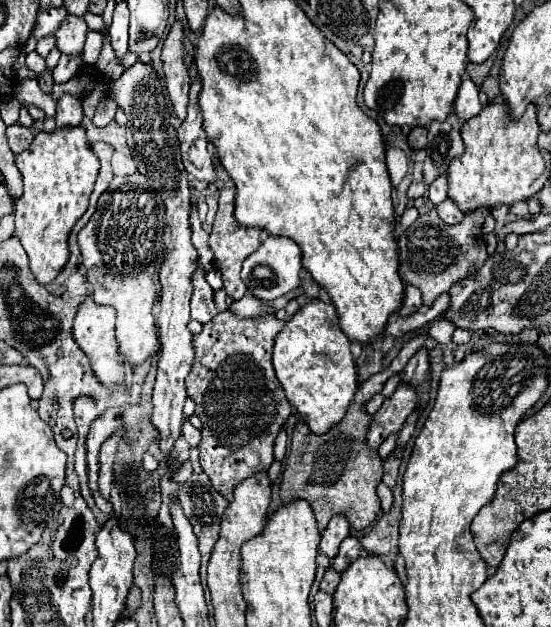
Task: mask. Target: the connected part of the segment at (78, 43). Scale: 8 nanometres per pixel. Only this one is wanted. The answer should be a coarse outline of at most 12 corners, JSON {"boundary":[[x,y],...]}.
{"boundary":[[67,16],[55,34],[57,48],[81,56],[87,24]]}

